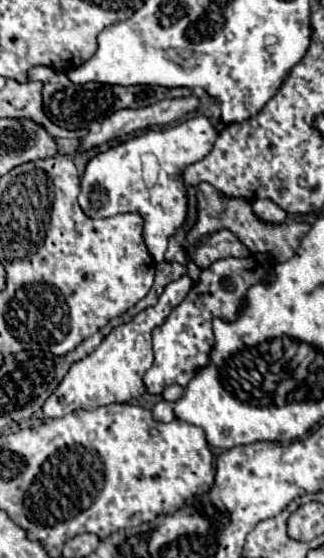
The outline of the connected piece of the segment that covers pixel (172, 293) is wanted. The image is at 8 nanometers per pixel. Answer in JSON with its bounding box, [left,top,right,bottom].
[43,275,193,419]

